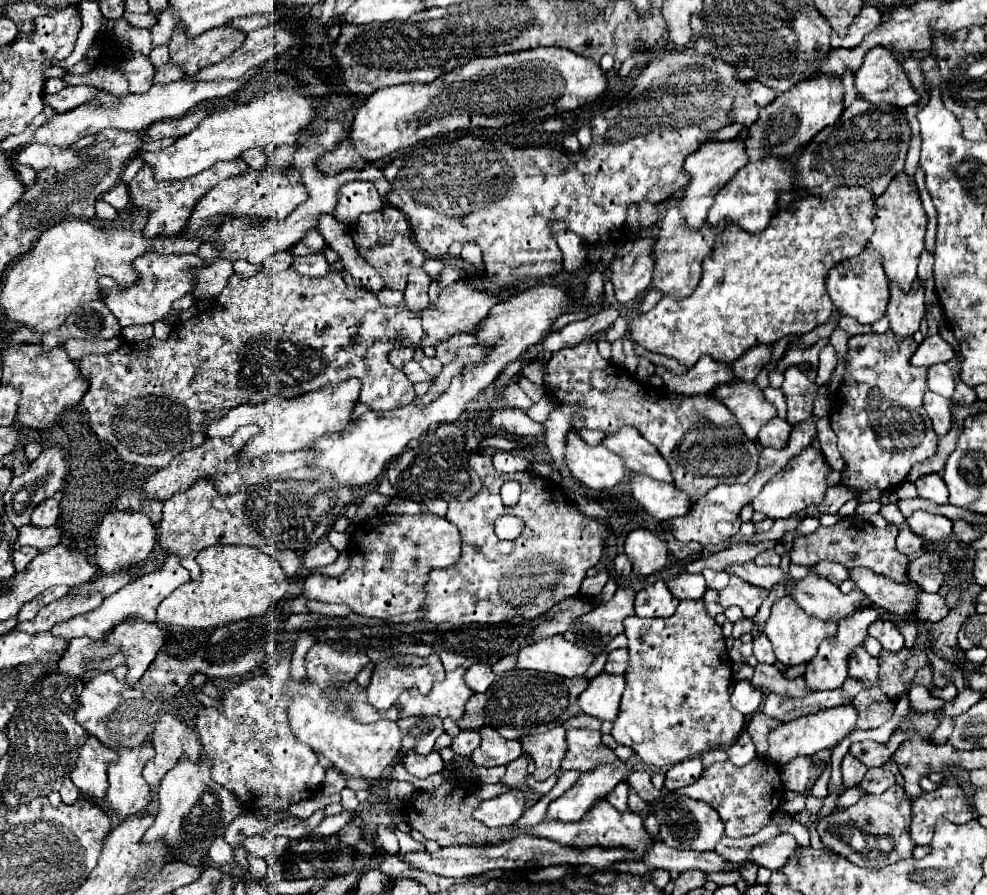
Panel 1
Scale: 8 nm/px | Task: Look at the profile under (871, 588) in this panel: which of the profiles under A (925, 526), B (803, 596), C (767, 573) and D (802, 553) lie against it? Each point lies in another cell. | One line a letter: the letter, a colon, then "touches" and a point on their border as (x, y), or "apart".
A: apart
B: touches (866, 595)
C: apart
D: touches (885, 576)

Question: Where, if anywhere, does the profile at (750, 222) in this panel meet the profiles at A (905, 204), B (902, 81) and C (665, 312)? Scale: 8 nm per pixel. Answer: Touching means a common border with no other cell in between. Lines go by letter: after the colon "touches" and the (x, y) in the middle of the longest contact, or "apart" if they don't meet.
A: touches (889, 184)
B: touches (880, 102)
C: touches (805, 193)

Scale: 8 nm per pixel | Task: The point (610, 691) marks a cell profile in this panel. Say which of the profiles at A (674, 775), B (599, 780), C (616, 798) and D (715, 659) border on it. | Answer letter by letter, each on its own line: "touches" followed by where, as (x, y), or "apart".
A: apart
B: apart
C: apart
D: touches (621, 698)

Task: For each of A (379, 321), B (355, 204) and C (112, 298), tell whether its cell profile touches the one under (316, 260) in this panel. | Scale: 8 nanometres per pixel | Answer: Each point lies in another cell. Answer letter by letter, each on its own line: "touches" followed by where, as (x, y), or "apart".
A: touches (307, 274)
B: apart
C: apart

